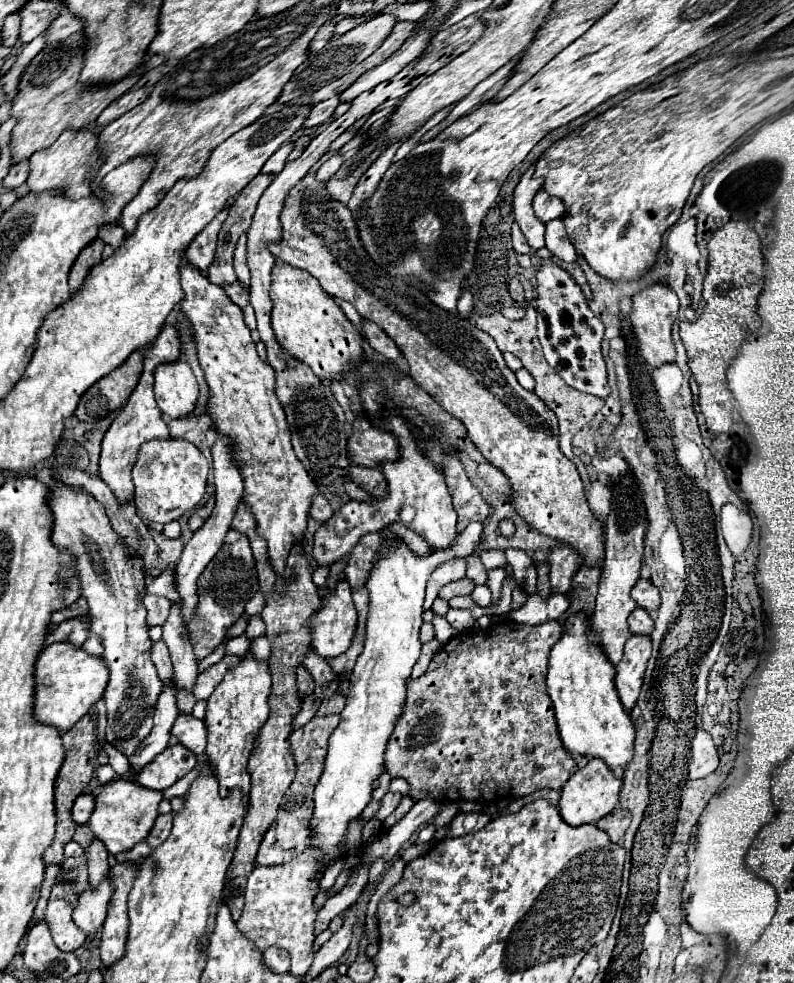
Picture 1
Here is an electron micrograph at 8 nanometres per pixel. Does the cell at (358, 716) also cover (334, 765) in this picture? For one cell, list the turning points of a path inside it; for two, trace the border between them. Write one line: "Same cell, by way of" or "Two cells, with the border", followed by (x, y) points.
Same cell, by way of (350, 741)

